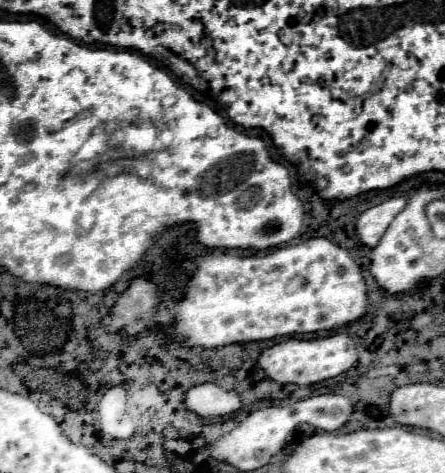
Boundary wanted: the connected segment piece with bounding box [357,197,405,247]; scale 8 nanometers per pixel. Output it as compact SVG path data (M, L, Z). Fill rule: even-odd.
M393 197L363 211L357 221L357 233L361 241L367 247L375 247L381 241L387 227L391 225L391 221L397 217L397 213L403 211L403 207L405 207L405 197Z

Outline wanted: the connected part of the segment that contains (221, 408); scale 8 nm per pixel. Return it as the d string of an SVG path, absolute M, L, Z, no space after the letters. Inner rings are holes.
M205 383L185 393L183 405L201 417L229 415L241 407L241 397L235 391L225 391L219 385Z

